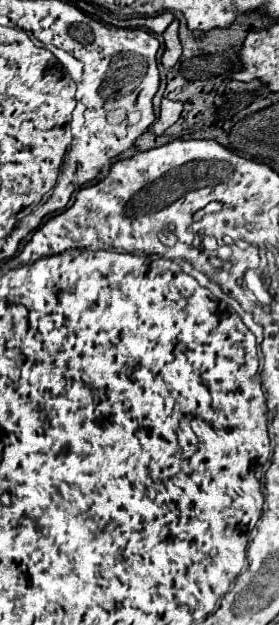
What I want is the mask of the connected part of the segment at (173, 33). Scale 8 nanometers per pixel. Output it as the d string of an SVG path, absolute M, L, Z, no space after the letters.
M174 20L162 36L164 36L166 48L164 48L160 62L162 62L164 68L172 68L180 60L180 54L182 54L182 46L180 46L180 40L178 40L178 20Z

